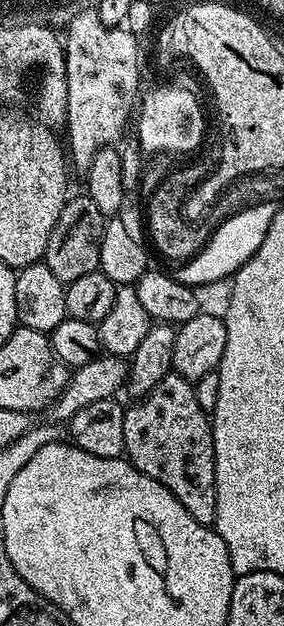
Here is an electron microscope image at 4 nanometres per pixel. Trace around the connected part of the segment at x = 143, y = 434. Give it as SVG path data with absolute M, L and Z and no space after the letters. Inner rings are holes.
M170 374L146 396L128 405L123 418L124 455L147 478L167 486L195 522L212 525L217 519L213 421L199 406L193 386L194 381Z

